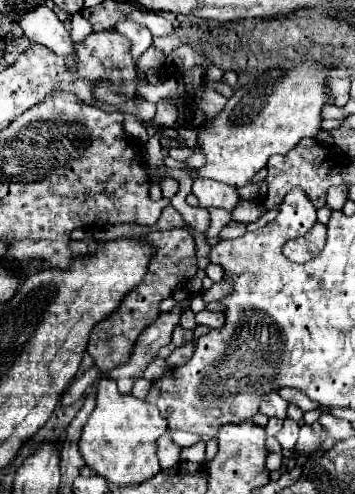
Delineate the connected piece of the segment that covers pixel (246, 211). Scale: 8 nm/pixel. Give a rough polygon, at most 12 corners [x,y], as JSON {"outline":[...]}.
{"outline":[[239,200],[233,220],[255,222],[265,210],[251,200]]}

